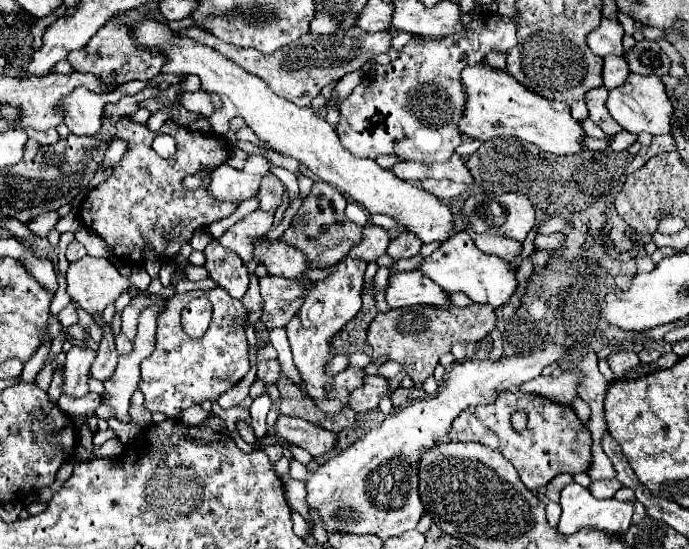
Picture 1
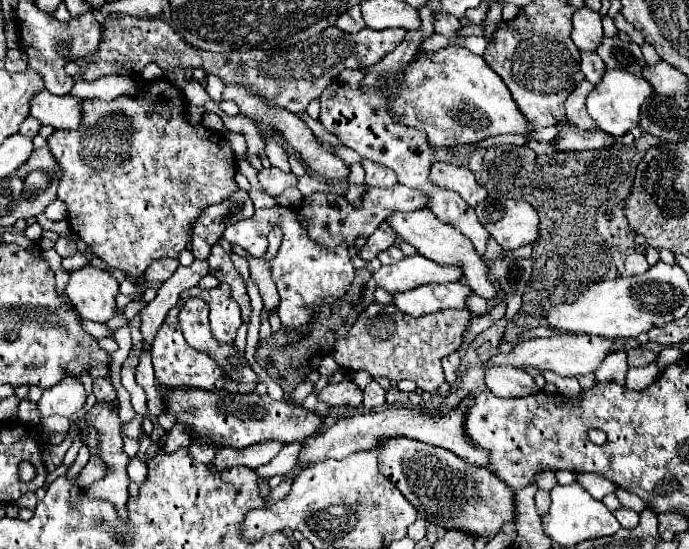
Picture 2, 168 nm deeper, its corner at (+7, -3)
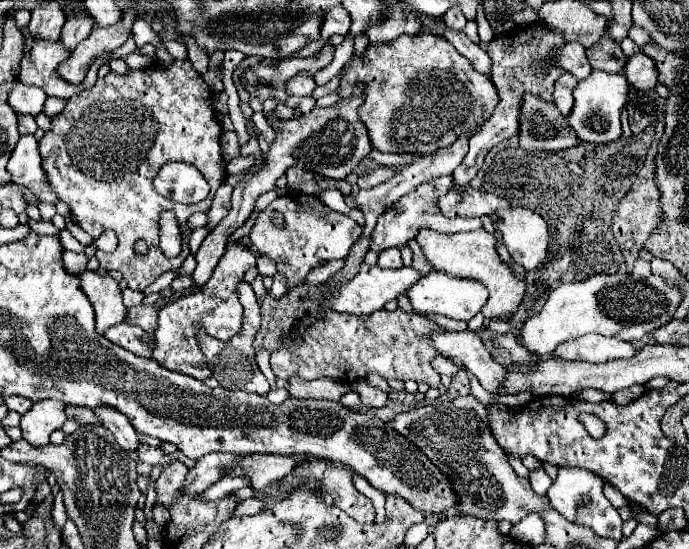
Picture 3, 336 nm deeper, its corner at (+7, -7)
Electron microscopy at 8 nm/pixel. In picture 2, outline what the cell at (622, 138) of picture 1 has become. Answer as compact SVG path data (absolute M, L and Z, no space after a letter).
M564 122L560 124L562 132L558 136L558 144L560 148L572 150L572 152L584 152L584 150L600 150L600 148L610 148L616 144L614 136L608 136L606 132L586 132L586 130L578 130L572 124Z

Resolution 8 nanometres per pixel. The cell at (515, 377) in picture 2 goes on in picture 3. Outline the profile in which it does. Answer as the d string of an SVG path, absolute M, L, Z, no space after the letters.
M462 330L462 332L432 332L430 334L432 346L438 354L446 358L458 358L462 360L464 368L468 368L484 386L484 390L494 392L498 388L498 380L502 380L504 366L496 364L490 358L490 352L482 344L478 332Z

